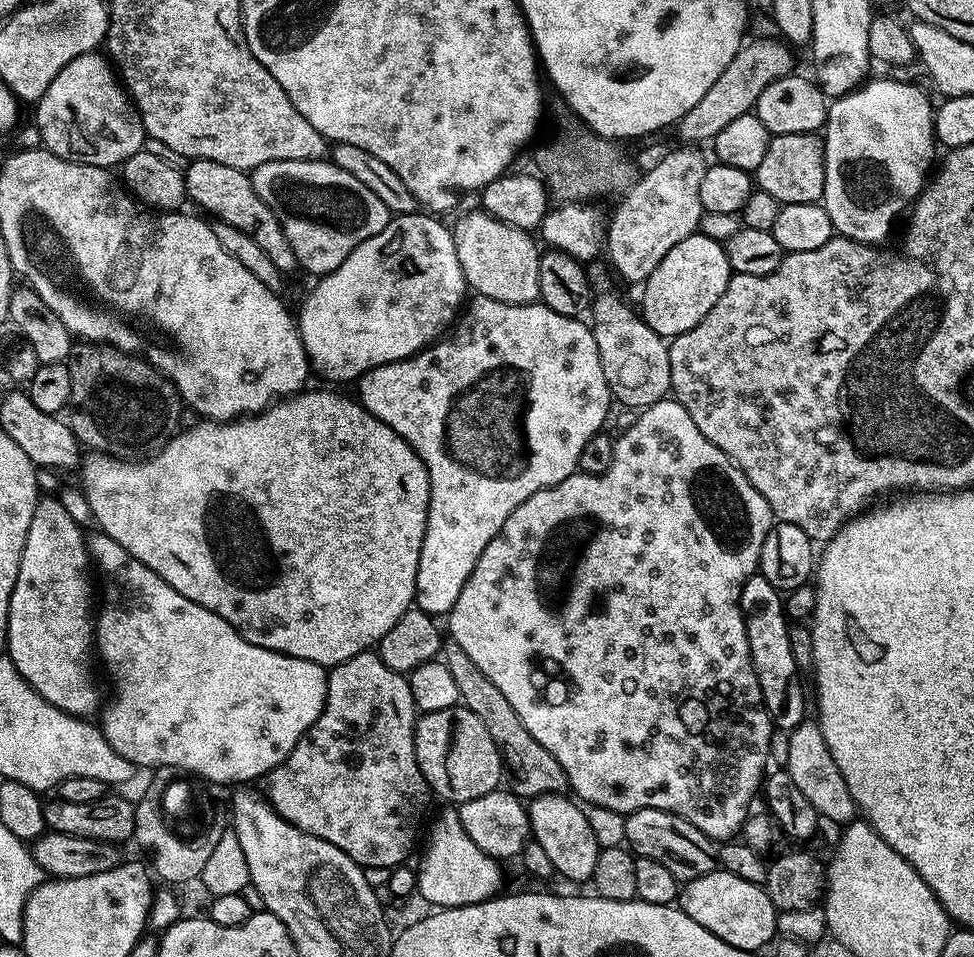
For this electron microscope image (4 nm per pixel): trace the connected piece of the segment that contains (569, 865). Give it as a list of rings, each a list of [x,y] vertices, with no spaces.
[[[544,795],[527,801],[530,836],[533,841],[546,850],[547,857],[553,863],[555,875],[565,876],[568,880],[580,884],[591,881],[594,866],[598,866],[600,844],[595,840],[594,830],[584,813],[583,807],[575,799],[567,800],[568,796]]]

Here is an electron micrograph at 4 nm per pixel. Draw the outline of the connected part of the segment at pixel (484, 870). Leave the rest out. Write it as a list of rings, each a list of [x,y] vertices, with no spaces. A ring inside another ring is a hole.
[[[452,806],[445,809],[433,822],[428,845],[424,848],[424,857],[418,863],[419,895],[424,895],[430,903],[436,904],[437,909],[461,908],[493,899],[501,891],[501,865],[486,855],[476,845],[474,838],[470,838],[470,834],[466,834],[459,811]]]

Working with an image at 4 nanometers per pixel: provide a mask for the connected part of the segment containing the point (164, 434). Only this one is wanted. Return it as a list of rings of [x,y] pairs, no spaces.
[[[100,376],[82,400],[70,401],[72,432],[82,439],[82,434],[96,434],[96,444],[91,451],[112,457],[114,460],[143,462],[157,456],[178,431],[182,401],[170,380],[156,386],[132,384],[118,376]]]

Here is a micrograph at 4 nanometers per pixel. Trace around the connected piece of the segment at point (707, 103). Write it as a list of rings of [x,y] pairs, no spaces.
[[[756,40],[753,44],[745,43],[740,53],[730,62],[730,66],[726,66],[726,70],[718,74],[718,82],[714,82],[714,86],[710,86],[710,90],[702,94],[702,99],[696,105],[690,106],[686,114],[682,114],[682,118],[674,125],[674,131],[684,139],[681,141],[685,145],[700,146],[703,140],[715,141],[717,134],[725,126],[730,126],[734,118],[747,116],[755,109],[758,94],[762,94],[762,90],[766,90],[770,82],[793,71],[790,52],[792,50],[787,43],[776,40]]]

